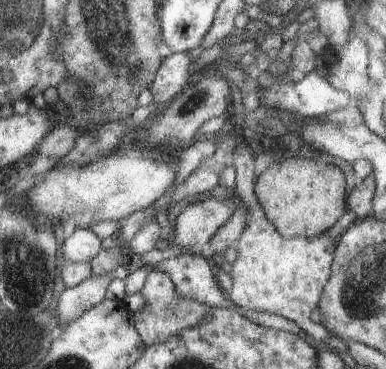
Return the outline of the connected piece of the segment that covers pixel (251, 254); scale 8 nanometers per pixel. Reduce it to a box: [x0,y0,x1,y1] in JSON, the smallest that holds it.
[227,217,334,342]

